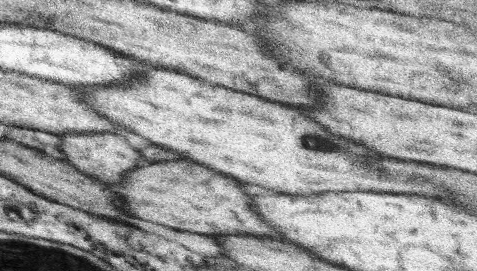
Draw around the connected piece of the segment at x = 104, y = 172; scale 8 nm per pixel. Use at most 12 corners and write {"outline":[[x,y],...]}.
{"outline":[[62,133],[74,168],[120,183],[142,154],[117,133]]}

